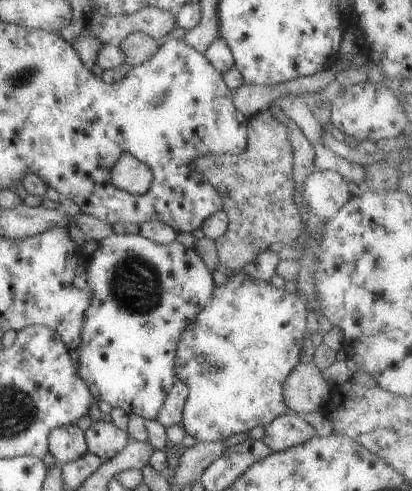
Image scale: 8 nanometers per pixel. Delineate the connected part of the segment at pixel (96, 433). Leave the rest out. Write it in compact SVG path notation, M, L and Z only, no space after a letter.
M95 421L85 431L88 452L95 454L102 462L114 458L130 442L130 434L114 423Z

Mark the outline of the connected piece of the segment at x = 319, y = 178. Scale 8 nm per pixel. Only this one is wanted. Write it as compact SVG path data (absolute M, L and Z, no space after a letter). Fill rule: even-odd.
M316 169L306 178L306 183L303 185L303 198L306 202L304 204L325 222L351 199L348 183L336 171Z

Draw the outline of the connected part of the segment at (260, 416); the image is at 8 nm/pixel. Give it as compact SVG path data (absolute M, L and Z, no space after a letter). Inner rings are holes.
M243 271L232 274L223 286L214 287L210 302L198 313L198 316L192 323L188 323L186 330L180 335L179 343L176 347L174 365L176 380L180 379L182 382L185 382L189 388L189 395L183 408L183 419L180 422L185 428L186 434L192 435L197 441L225 441L236 433L247 433L250 429L258 426L258 424L265 426L277 416L290 412L288 405L285 404L283 382L288 378L292 369L300 363L304 332L307 330L307 306L298 292L290 293L286 289L278 289L270 284L270 282L258 281Z

